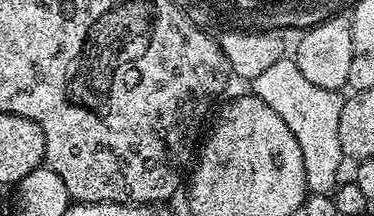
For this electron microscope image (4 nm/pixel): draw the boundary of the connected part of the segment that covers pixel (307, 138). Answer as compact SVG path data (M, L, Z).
M283 58L270 66L264 74L252 81L254 94L262 99L279 118L286 123L288 130L296 138L304 158L306 187L313 195L330 196L344 157L340 146L340 114L344 103L341 91L324 90L308 82L304 74L295 66L293 59Z

